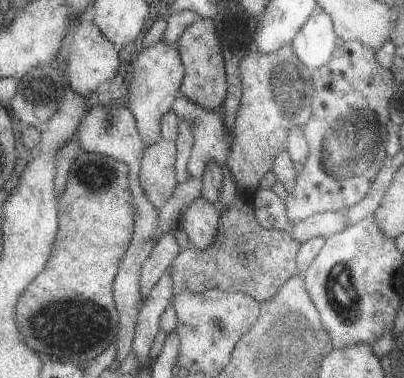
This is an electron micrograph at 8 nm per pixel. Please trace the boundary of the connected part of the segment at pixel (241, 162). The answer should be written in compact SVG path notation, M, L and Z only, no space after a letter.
M291 44L281 46L271 54L249 52L239 62L241 74L241 104L229 132L229 154L225 166L235 180L235 200L227 210L219 214L219 226L215 240L205 250L187 248L181 250L171 262L173 296L185 288L191 294L199 294L211 288L225 292L243 292L255 300L269 300L281 284L297 274L295 256L299 242L291 238L289 230L265 230L255 220L251 190L259 188L259 180L273 168L273 160L285 152L289 130L305 126L311 116L313 82L311 70L295 56Z

